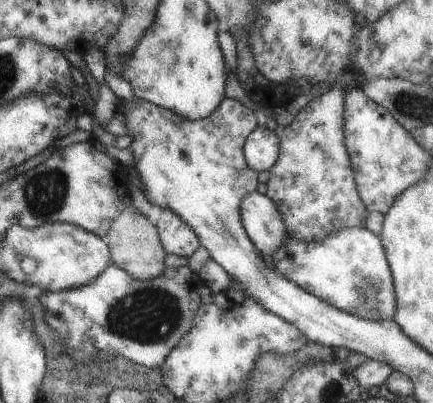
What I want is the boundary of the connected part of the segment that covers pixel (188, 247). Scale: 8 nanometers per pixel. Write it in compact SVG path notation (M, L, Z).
M164 209L157 221L159 239L166 253L189 257L200 246L199 238L176 213Z

